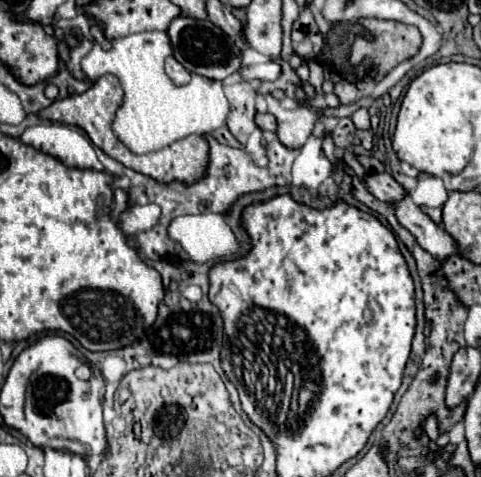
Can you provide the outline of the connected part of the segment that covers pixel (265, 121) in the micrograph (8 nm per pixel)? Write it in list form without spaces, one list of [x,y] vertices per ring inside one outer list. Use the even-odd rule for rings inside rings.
[[[255,114],[255,122],[257,122],[257,126],[261,128],[261,130],[271,130],[271,132],[275,132],[275,128],[277,128],[277,122],[275,122],[275,118],[271,116],[271,114]]]

